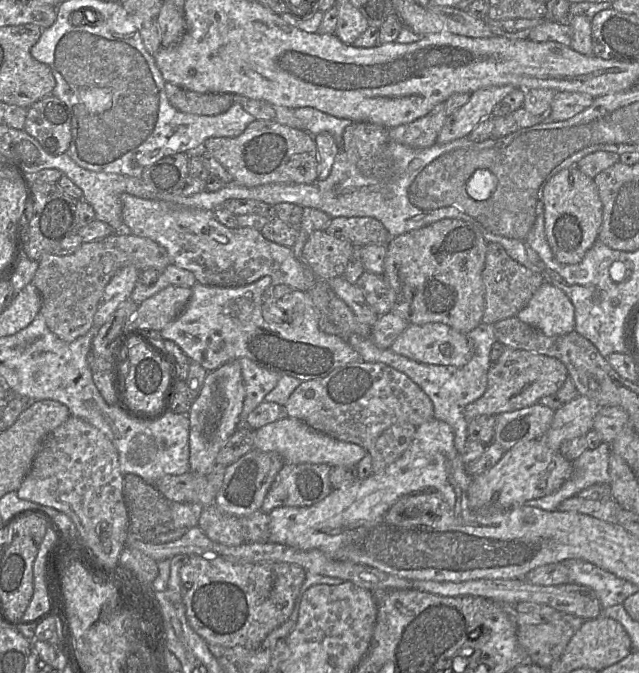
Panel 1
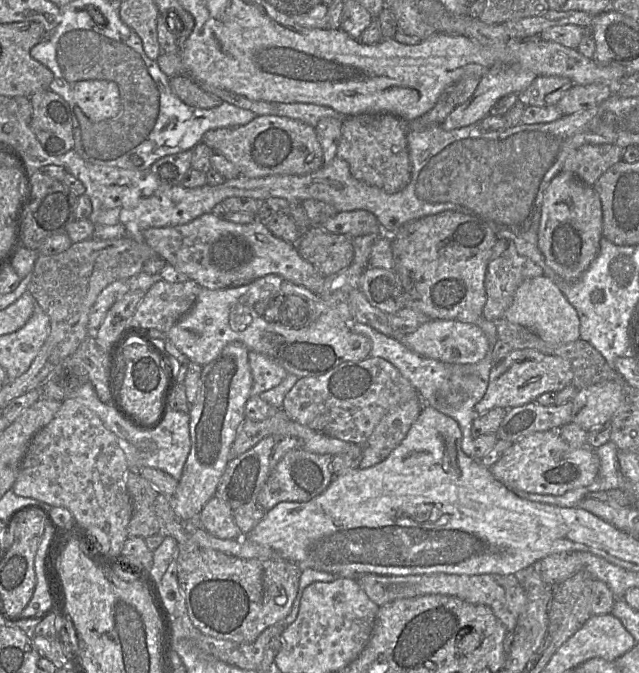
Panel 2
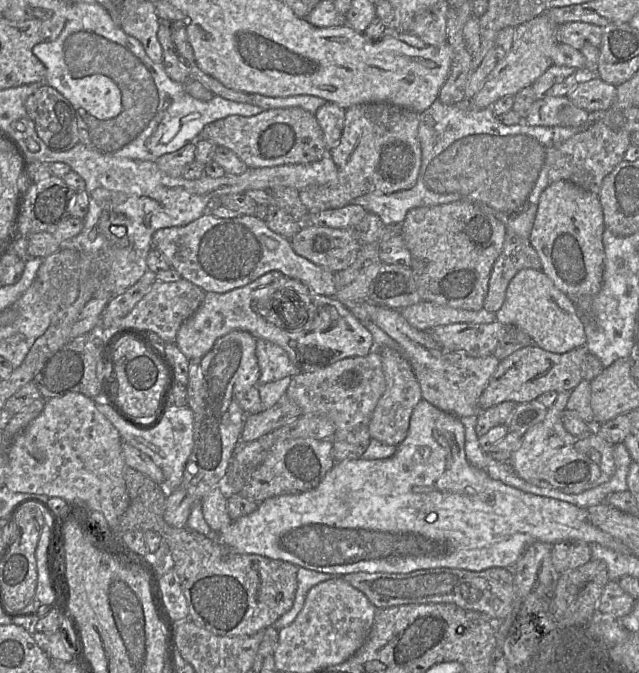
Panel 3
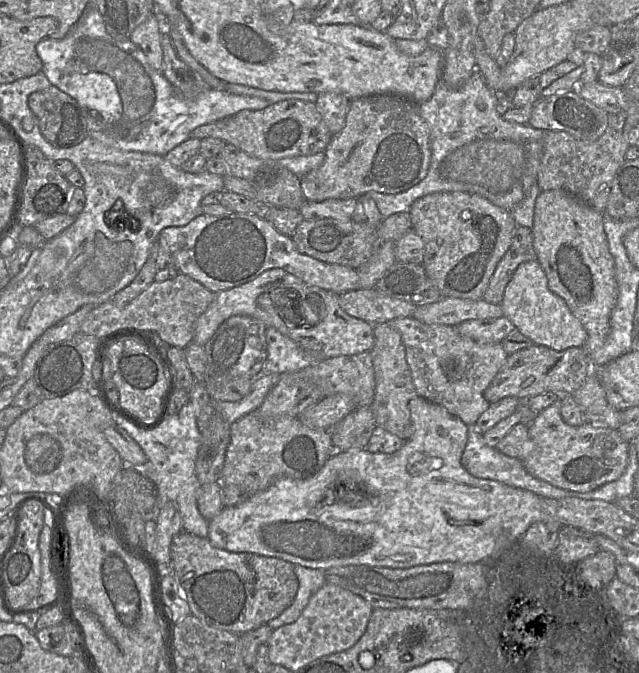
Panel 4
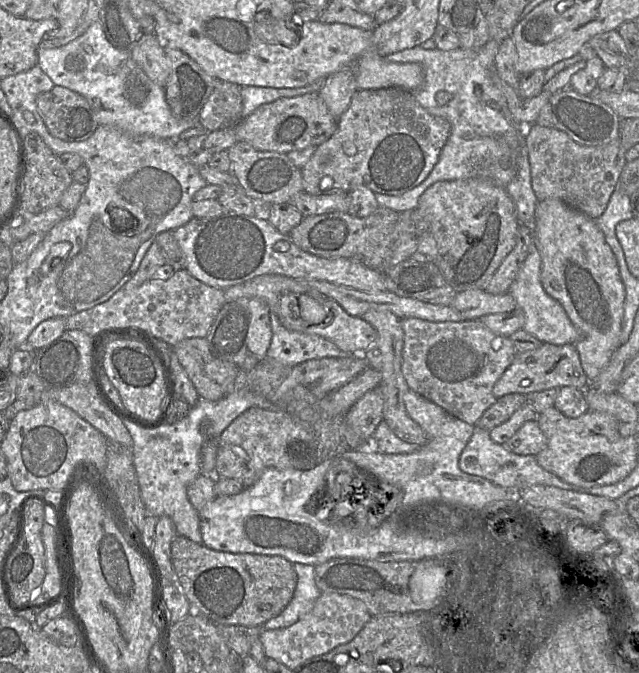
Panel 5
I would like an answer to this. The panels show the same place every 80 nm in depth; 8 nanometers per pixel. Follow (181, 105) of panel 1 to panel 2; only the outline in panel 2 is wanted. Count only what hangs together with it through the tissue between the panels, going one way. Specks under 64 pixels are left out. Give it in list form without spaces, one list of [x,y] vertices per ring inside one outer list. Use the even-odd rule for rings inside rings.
[[[180,75],[169,79],[172,92],[188,106],[211,109],[223,102],[217,96],[202,90],[201,86],[187,75]]]

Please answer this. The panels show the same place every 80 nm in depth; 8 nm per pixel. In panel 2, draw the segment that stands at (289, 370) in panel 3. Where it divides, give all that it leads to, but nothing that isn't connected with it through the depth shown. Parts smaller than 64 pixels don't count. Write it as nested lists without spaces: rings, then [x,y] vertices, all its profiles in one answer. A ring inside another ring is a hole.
[[[250,351],[248,361],[253,379],[251,396],[260,396],[278,386],[288,375],[284,368],[262,354]]]

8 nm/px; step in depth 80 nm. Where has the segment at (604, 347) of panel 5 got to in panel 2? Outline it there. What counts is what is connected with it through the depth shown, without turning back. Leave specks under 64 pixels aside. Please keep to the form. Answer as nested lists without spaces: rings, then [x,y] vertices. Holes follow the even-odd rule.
[[[560,171],[546,187],[541,206],[538,246],[546,264],[567,281],[575,281],[580,278],[599,254],[602,226],[602,203],[594,187],[584,183],[572,172]]]

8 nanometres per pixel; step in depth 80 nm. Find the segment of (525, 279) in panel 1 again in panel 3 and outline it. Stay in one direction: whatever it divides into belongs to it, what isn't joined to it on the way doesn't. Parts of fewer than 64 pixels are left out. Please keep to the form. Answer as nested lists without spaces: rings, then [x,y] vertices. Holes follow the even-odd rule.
[[[507,231],[502,250],[493,264],[483,308],[496,313],[504,303],[511,279],[522,269],[541,270],[541,261],[530,238]]]

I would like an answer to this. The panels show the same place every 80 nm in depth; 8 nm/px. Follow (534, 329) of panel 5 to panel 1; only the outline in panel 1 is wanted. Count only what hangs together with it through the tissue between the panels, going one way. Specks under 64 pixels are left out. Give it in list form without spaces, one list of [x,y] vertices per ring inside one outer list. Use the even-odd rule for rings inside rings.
[[[544,281],[516,317],[538,328],[547,336],[564,335],[575,330],[575,310],[568,296]]]

